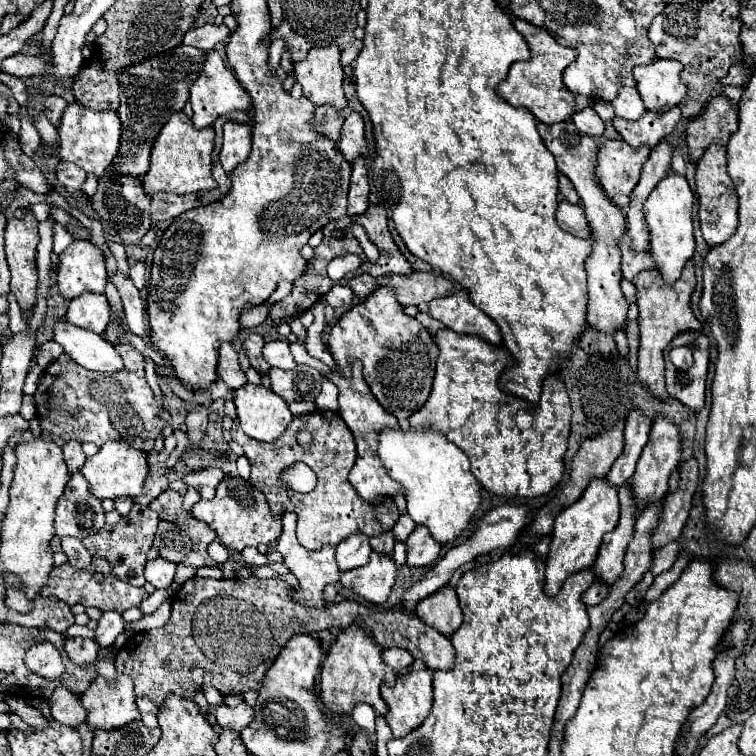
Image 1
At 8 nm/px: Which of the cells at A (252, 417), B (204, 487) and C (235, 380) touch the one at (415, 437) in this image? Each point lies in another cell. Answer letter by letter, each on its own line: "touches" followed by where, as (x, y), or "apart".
A: apart
B: apart
C: apart

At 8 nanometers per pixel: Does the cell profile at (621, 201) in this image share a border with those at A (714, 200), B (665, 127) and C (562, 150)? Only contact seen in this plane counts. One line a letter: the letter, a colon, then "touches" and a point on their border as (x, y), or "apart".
A: apart
B: touches (635, 147)
C: touches (601, 186)

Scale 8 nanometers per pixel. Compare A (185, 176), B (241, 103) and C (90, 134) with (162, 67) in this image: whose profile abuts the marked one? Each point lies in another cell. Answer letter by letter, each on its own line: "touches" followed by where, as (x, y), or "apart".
A: touches (155, 140)
B: touches (197, 76)
C: touches (119, 140)

